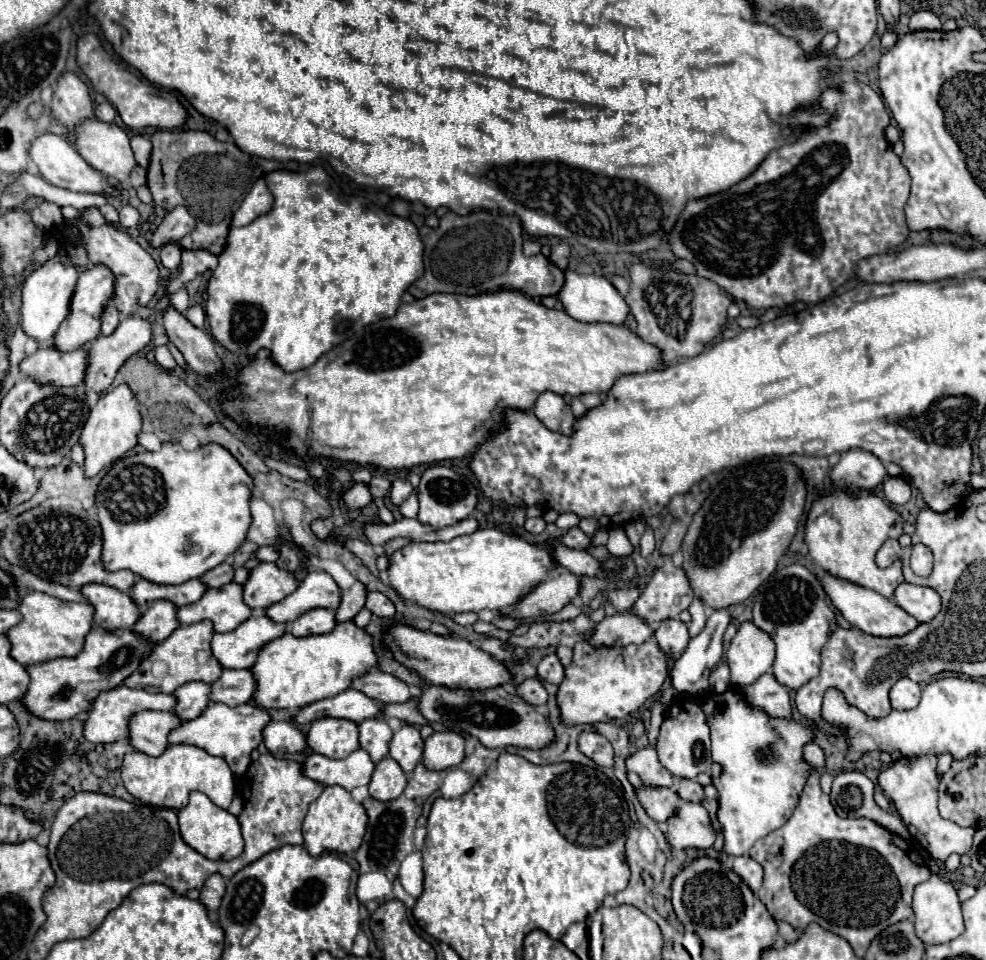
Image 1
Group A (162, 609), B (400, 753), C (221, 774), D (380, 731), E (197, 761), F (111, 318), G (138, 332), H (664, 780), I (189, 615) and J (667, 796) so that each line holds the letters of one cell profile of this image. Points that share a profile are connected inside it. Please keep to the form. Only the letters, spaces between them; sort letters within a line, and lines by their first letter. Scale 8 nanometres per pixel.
A
B
C E
D
F
G
H
I
J

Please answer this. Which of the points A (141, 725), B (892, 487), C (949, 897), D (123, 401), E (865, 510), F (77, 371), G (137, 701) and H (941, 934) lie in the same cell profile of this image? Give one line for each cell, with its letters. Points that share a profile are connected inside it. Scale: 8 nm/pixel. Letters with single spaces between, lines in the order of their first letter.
A
B
C H
D
E
F
G

